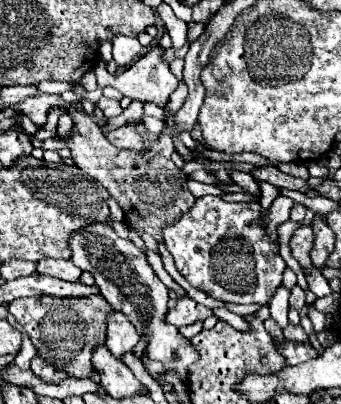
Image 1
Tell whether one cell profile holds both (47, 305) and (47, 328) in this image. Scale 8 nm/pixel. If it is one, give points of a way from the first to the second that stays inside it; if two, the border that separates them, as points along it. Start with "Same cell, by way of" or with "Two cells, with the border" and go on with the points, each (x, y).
Same cell, by way of (49, 316)

